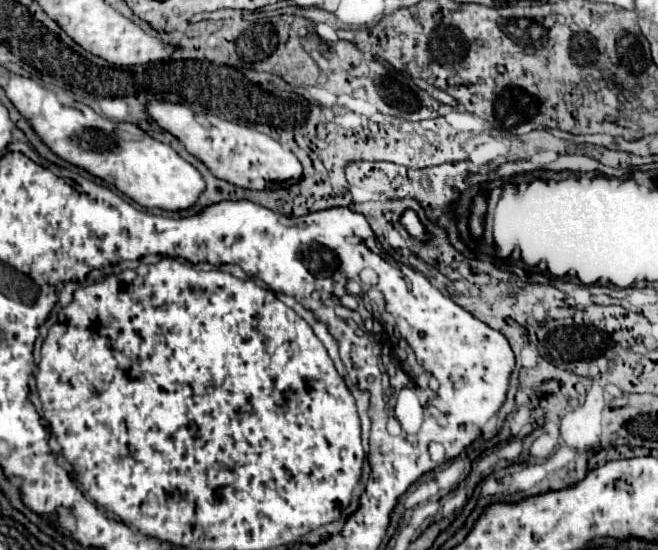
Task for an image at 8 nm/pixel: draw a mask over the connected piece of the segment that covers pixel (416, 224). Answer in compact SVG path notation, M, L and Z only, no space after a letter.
M406 210L400 222L404 224L404 228L406 228L416 240L428 240L428 238L430 238L430 234L424 230L422 222L418 220L418 216L416 216L412 210Z

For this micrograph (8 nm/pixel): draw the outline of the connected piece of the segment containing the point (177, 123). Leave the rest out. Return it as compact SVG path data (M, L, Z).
M152 100L146 110L166 132L174 134L192 156L202 160L208 170L224 182L244 186L248 190L266 190L274 188L276 184L294 186L296 180L302 178L302 164L298 158L280 142L258 130L232 124L218 116L200 116L182 104L168 104L162 100Z

